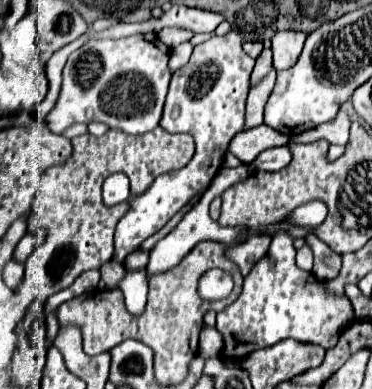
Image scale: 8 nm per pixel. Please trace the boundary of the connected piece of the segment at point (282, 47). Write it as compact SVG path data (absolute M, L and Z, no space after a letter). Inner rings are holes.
M278 31L272 37L272 53L274 53L276 71L288 69L298 61L306 37L308 35L304 31Z

